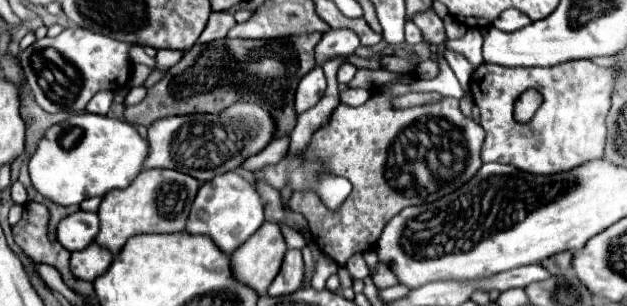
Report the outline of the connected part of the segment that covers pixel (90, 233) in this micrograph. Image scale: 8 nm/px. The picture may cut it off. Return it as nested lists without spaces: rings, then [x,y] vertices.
[[[73,212],[69,216],[65,216],[59,224],[57,224],[57,242],[69,250],[83,250],[87,248],[93,238],[99,232],[99,218],[95,212]]]

